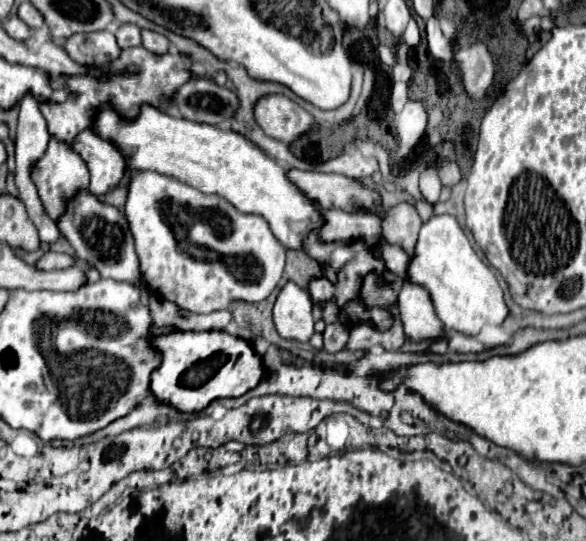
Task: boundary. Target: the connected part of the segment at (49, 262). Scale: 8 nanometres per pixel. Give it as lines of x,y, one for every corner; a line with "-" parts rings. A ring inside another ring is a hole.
48,251
44,253
44,257
38,261
38,269
42,271
52,271
52,269
68,269
76,265
76,257
68,255
68,253
54,253
54,251

